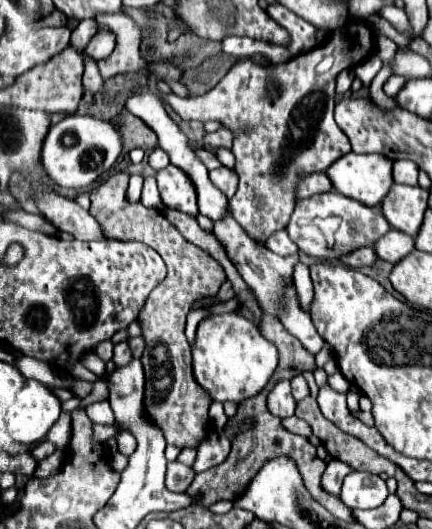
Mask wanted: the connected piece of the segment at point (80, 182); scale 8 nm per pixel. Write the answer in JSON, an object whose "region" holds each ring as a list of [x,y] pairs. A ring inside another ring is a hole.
{"region":[[[75,113],[63,117],[59,123],[51,125],[51,131],[47,131],[47,141],[43,141],[43,151],[41,151],[41,167],[51,185],[65,189],[83,189],[111,169],[121,149],[123,149],[121,135],[111,121],[101,121],[95,117]],[[65,135],[73,139],[71,147],[65,147],[61,143]]]}

